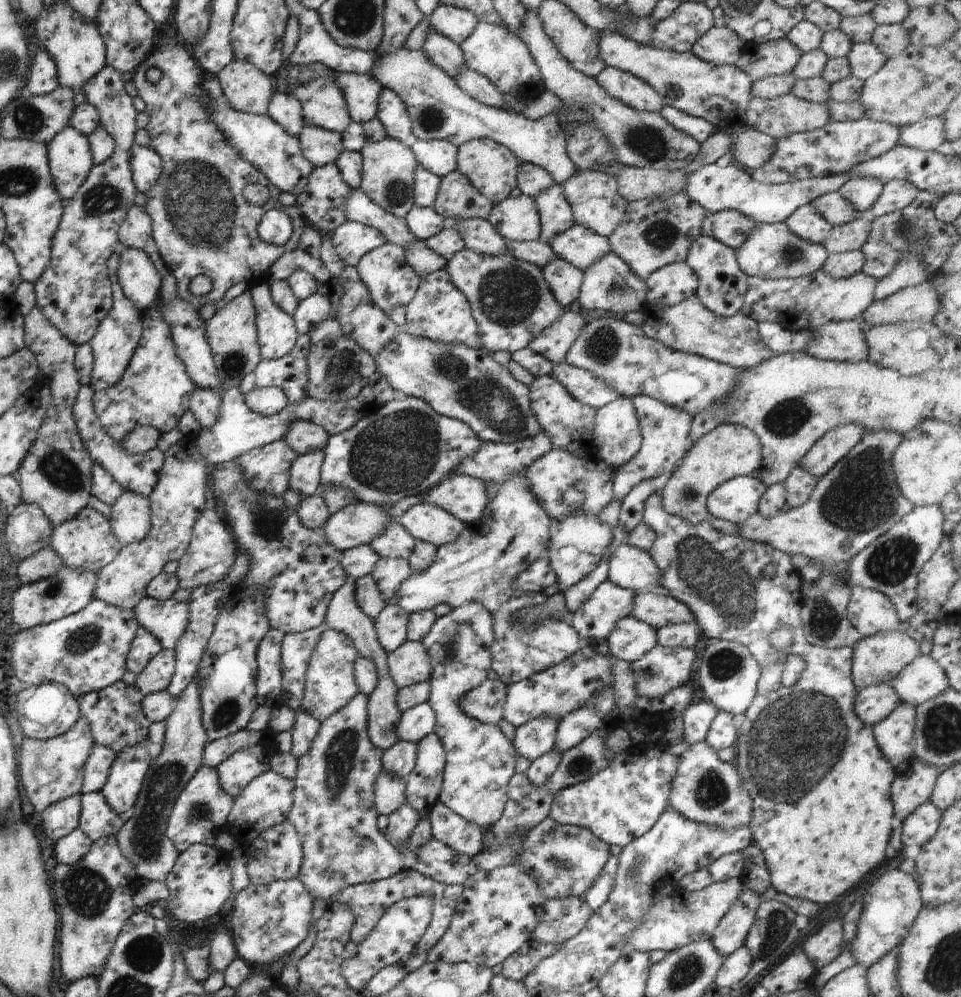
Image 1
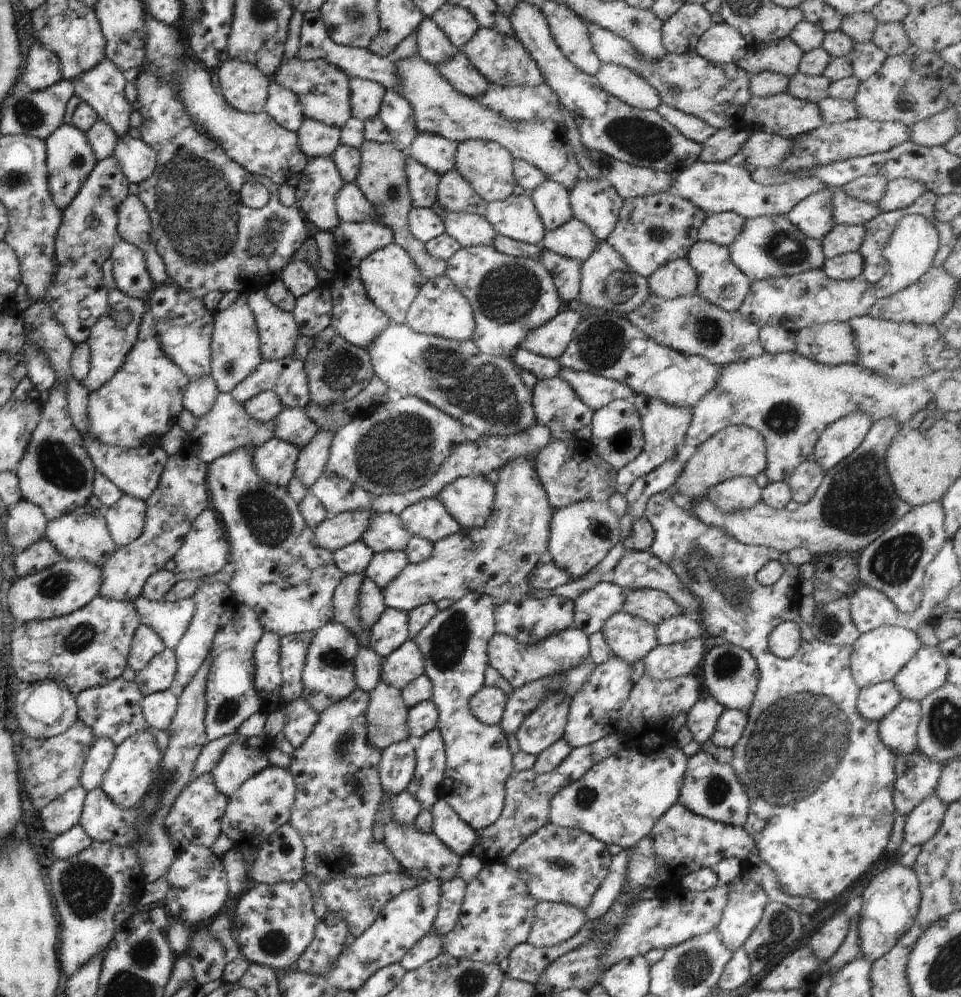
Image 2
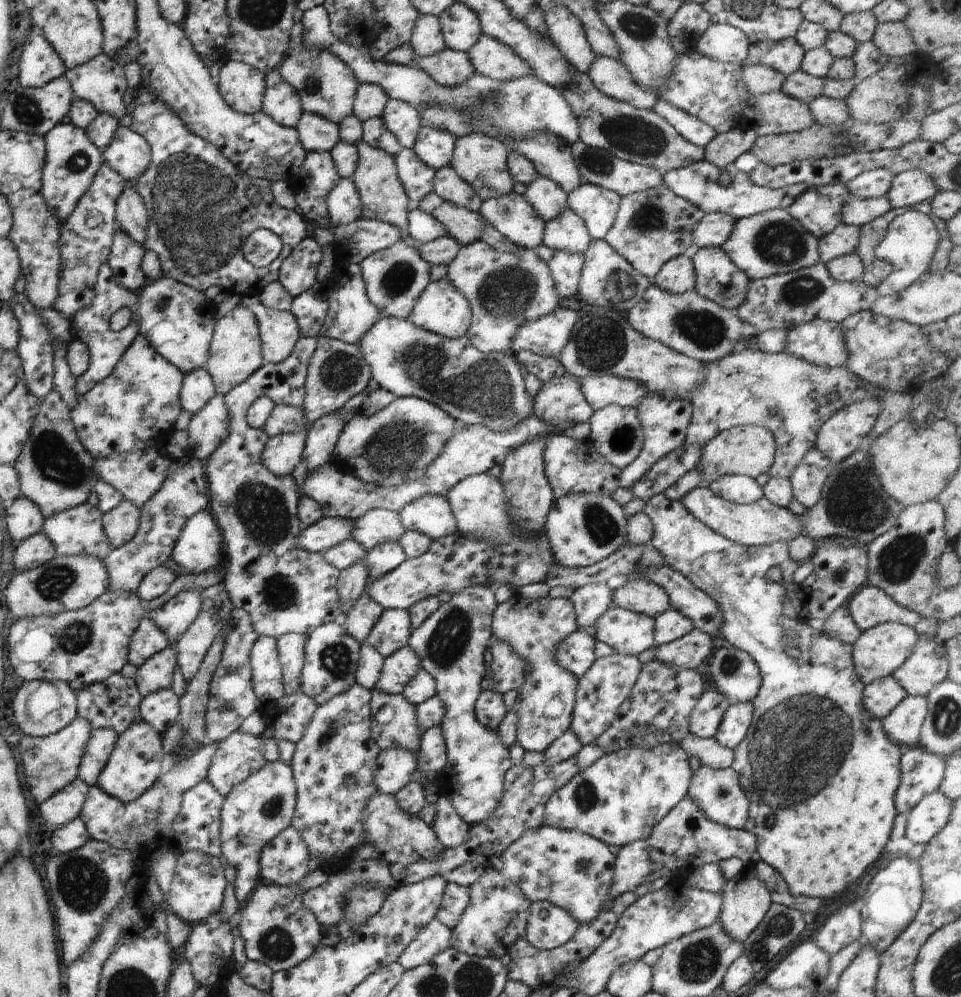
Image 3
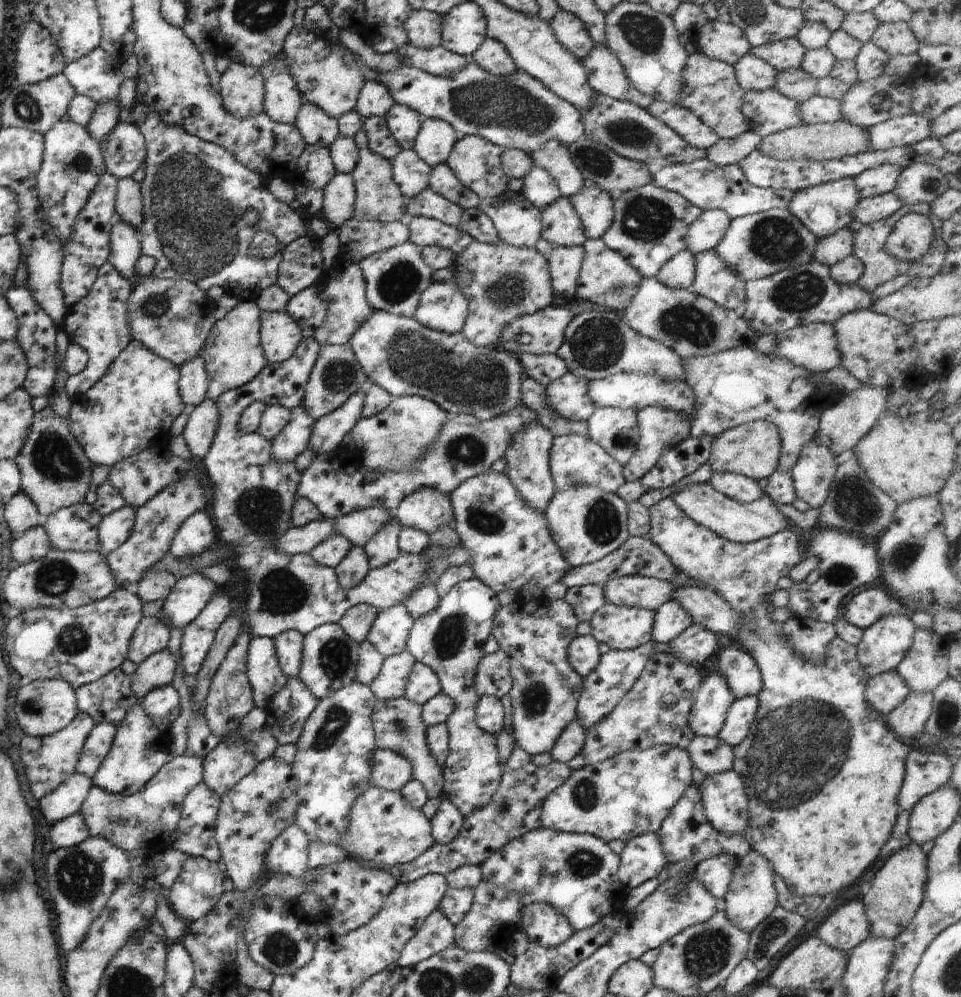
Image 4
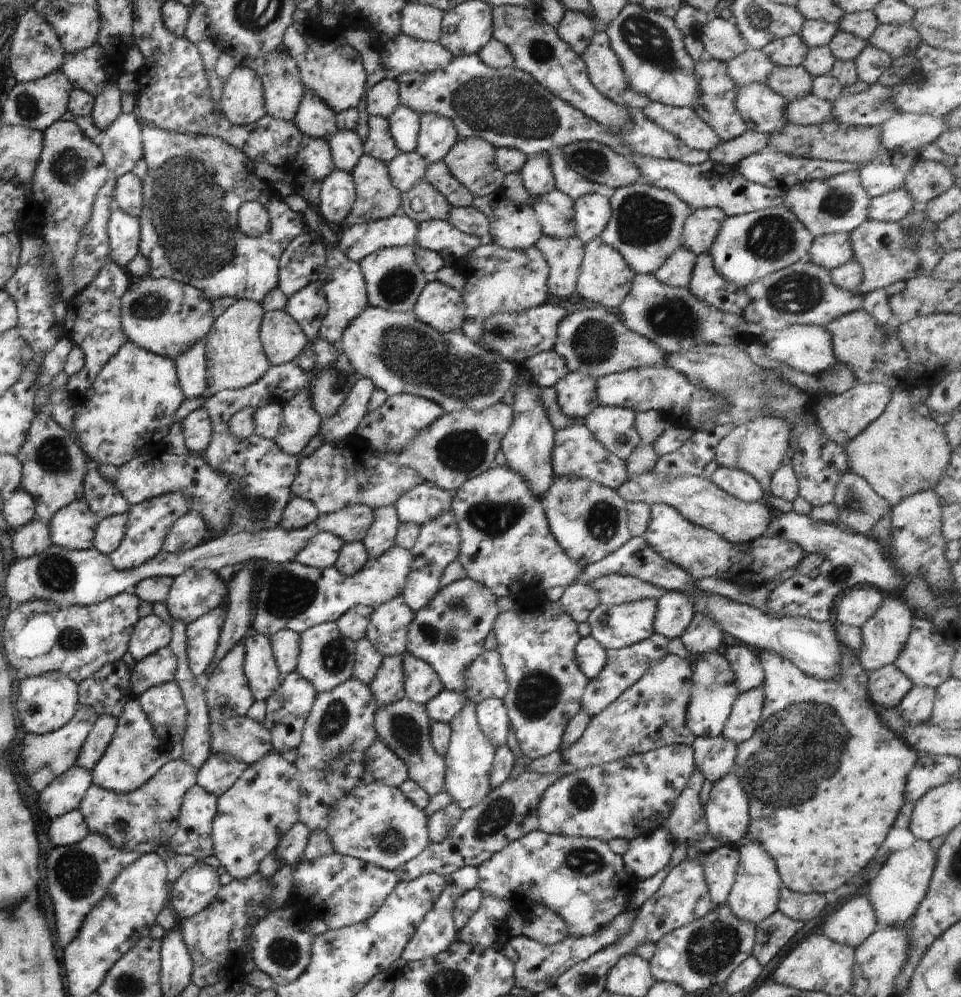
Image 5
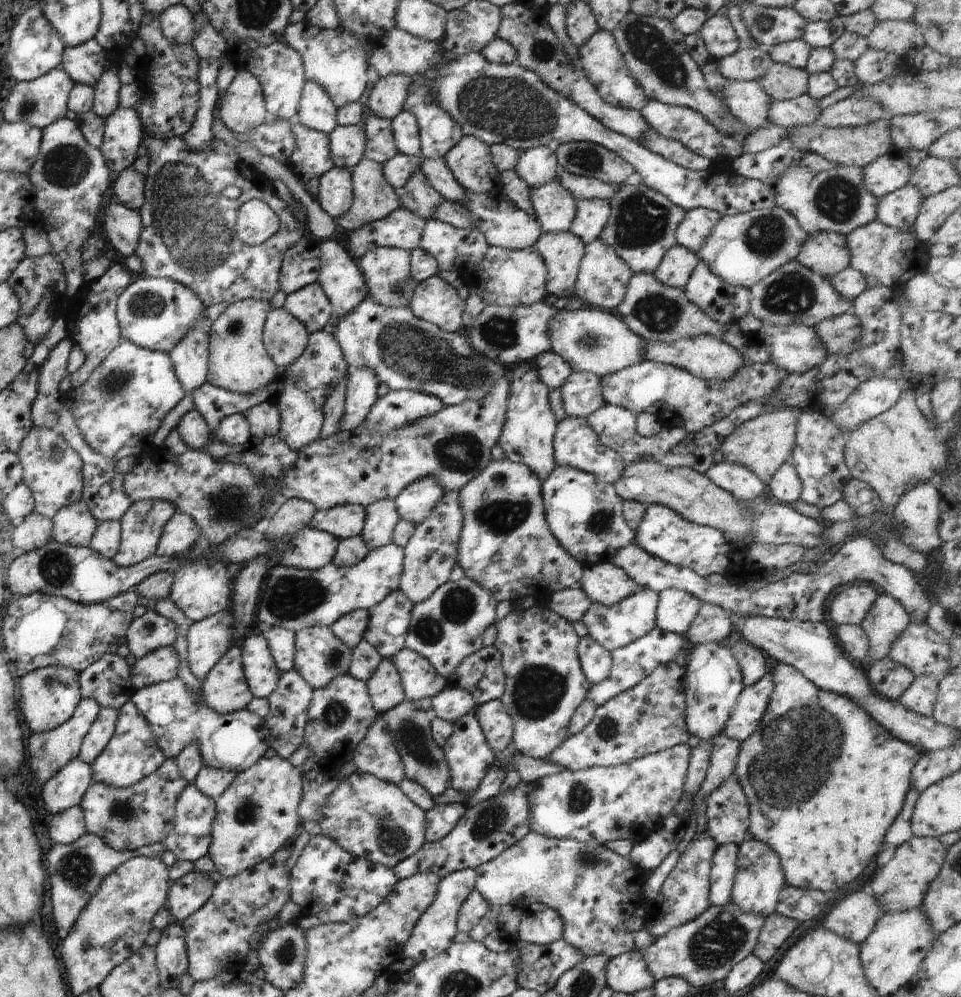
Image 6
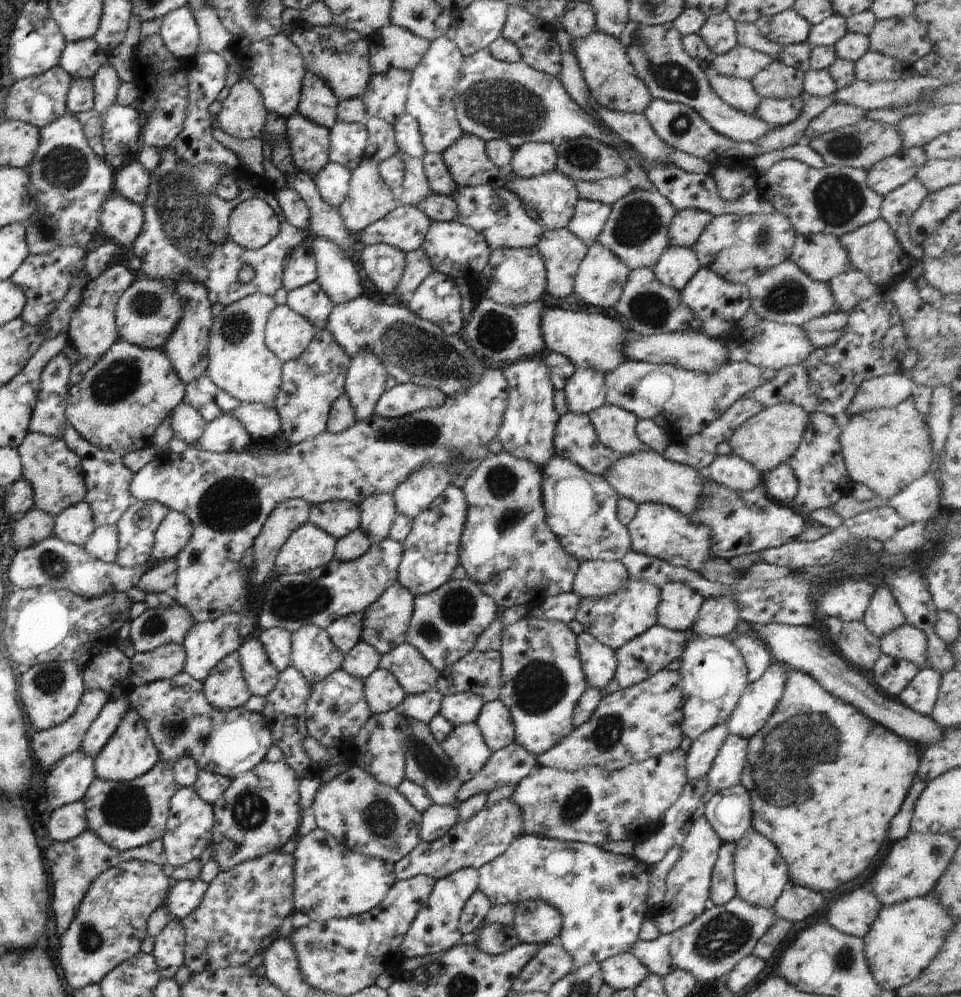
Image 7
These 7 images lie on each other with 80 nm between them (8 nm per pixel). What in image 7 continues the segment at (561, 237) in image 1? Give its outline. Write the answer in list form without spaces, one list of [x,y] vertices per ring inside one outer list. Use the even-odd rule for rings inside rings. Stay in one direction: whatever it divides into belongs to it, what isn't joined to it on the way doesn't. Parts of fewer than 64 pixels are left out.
[[[510,168],[500,169],[500,172],[498,183],[506,186],[508,190],[512,190],[514,194],[521,198],[522,202],[528,202],[529,206],[534,208],[536,214],[538,214],[542,221],[541,224],[544,230],[551,231],[567,228],[574,214],[576,203],[580,198],[574,183],[566,175],[558,170],[554,170],[537,177],[523,179],[522,177],[514,175]],[[504,176],[506,176],[508,180],[505,180],[503,178]]]

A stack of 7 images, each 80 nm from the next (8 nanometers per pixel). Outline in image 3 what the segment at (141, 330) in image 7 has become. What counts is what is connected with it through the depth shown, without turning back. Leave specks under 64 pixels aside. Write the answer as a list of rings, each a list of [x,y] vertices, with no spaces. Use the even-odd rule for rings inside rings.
[[[166,277],[149,281],[138,296],[139,333],[148,339],[150,346],[184,374],[202,369],[208,358],[217,320],[216,305],[204,293]]]

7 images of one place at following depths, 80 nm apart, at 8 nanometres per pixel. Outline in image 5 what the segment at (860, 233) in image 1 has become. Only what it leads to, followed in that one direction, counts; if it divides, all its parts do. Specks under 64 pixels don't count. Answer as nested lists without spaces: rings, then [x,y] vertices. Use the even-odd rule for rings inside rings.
[[[850,233],[827,234],[813,238],[806,260],[831,271],[853,259]]]

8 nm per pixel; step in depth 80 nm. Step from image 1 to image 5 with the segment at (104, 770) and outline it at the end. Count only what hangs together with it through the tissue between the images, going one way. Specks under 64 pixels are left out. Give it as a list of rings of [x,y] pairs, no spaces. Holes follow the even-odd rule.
[[[100,715],[80,749],[77,756],[77,765],[91,772],[102,758],[104,751],[112,740],[116,727],[117,718],[110,715]]]

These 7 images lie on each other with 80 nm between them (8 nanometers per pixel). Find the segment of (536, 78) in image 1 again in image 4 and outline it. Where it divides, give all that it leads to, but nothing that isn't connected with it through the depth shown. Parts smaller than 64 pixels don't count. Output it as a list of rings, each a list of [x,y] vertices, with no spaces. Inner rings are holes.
[[[488,36],[471,57],[479,67],[497,77],[514,74],[519,69],[506,47]]]

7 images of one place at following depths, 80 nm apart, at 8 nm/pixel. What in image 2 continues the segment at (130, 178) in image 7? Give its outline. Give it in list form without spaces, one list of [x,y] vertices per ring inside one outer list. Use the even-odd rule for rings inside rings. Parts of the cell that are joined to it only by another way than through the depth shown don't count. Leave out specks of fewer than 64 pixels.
[[[128,195],[118,208],[117,234],[122,240],[137,246],[144,253],[154,286],[168,282],[168,273],[150,238],[151,218],[138,196]]]

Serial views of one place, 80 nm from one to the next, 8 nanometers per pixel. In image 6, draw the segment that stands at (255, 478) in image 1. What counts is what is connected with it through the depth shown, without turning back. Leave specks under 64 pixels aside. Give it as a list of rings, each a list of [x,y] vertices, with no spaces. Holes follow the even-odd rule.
[[[318,331],[309,335],[308,346],[302,356],[285,369],[285,382],[280,396],[274,403],[281,416],[281,427],[277,437],[293,451],[300,450],[319,438],[323,427],[323,404],[327,394],[342,377],[350,371],[340,345],[334,335]]]

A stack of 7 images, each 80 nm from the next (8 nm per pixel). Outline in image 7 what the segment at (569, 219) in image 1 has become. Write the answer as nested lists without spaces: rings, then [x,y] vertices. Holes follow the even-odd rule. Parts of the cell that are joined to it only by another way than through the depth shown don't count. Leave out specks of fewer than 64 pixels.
[[[524,143],[516,149],[513,148],[510,170],[523,179],[537,177],[556,170],[556,159],[555,144]]]

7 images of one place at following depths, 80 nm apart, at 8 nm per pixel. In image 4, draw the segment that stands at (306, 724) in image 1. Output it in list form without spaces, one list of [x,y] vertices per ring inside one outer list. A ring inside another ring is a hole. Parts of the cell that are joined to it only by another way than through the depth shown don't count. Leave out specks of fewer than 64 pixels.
[[[299,678],[287,680],[285,687],[272,697],[267,710],[266,728],[279,745],[296,744],[318,701]]]

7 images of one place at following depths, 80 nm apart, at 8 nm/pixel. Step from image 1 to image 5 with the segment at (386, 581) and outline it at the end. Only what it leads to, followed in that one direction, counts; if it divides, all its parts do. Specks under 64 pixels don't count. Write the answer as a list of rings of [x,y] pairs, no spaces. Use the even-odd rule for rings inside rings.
[[[395,505],[375,510],[375,521],[369,528],[363,543],[370,559],[377,559],[395,546],[395,536],[400,526]]]

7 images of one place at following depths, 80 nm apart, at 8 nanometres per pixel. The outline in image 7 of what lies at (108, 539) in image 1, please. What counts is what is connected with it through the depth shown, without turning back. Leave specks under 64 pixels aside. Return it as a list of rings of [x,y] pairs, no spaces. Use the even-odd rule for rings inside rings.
[[[82,501],[55,516],[53,534],[62,542],[84,547],[96,527],[90,505]]]

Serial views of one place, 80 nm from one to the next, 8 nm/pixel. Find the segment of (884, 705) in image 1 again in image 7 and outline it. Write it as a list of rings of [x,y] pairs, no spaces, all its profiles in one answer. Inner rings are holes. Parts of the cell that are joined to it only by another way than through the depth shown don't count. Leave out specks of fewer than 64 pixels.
[[[881,653],[871,668],[871,681],[887,696],[896,698],[919,671],[911,662],[900,661]]]

